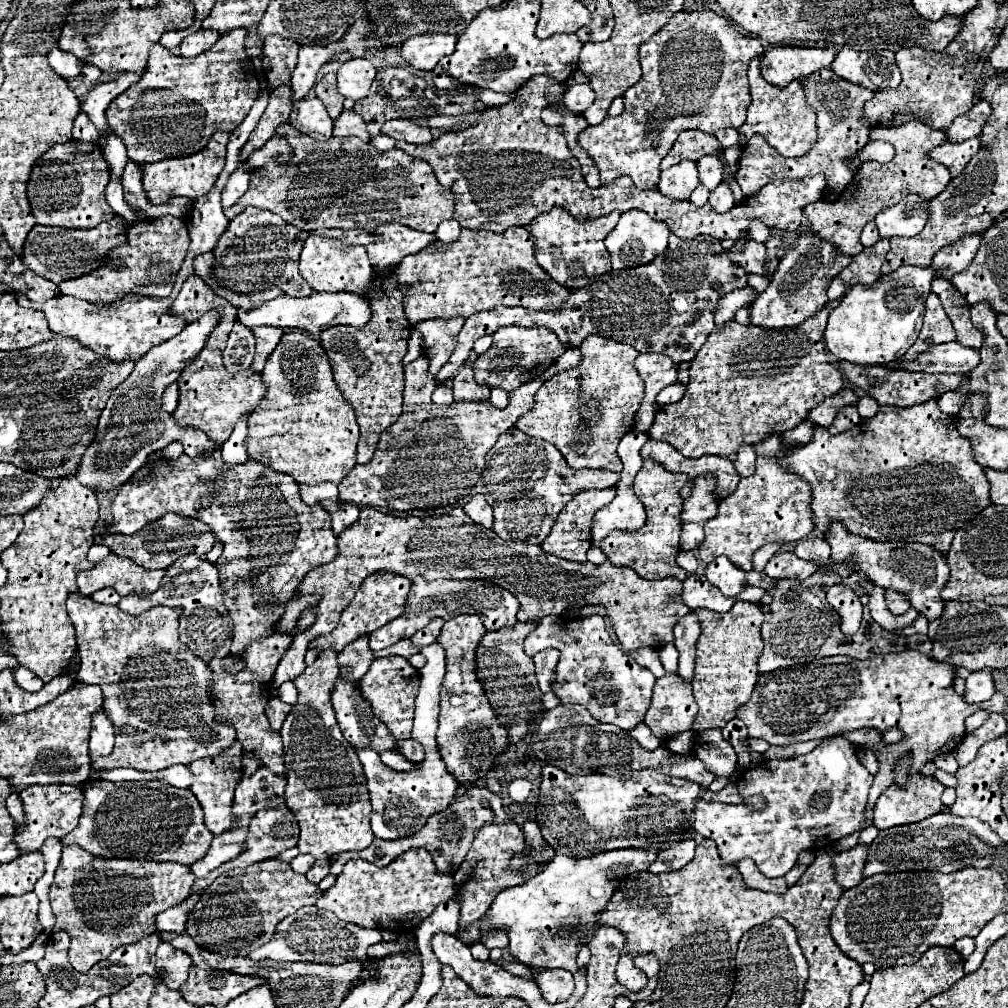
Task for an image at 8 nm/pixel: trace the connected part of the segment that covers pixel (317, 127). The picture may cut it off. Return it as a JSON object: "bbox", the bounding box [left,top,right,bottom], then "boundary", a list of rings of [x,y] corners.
{"bbox":[288,97,332,139],"boundary":[[[304,97],[304,99],[294,101],[288,123],[314,139],[332,137],[330,115],[326,113],[326,109],[318,97]]]}

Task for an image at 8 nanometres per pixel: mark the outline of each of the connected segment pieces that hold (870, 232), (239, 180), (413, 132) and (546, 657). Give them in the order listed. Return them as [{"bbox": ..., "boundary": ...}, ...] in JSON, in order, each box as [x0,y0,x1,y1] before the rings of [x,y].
[{"bbox":[860,221,880,247],"boundary":[[[870,221],[870,223],[864,225],[864,229],[862,229],[862,237],[860,237],[860,239],[862,239],[862,245],[864,245],[864,247],[870,247],[870,245],[874,245],[874,243],[880,239],[874,221]]]},{"bbox":[224,165,250,207],"boundary":[[[240,165],[228,179],[226,187],[224,187],[224,207],[232,207],[248,189],[248,181],[250,181],[250,167],[248,165]]]},{"bbox":[382,119,432,145],"boundary":[[[394,119],[394,121],[384,123],[382,133],[390,135],[392,139],[406,141],[406,143],[422,143],[422,145],[426,145],[426,143],[432,141],[432,133],[430,133],[428,127],[420,127],[416,123],[410,123],[408,119]]]},{"bbox":[534,649,560,693],"boundary":[[[544,649],[534,655],[534,665],[536,665],[536,677],[542,693],[552,689],[554,677],[556,677],[556,665],[560,661],[560,651],[558,649]]]}]

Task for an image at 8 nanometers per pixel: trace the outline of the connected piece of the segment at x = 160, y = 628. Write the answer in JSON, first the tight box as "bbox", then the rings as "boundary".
{"bbox":[66,593,236,771],"boundary":[[[70,593],[66,599],[68,615],[76,627],[76,641],[80,651],[80,671],[76,681],[96,683],[102,687],[104,711],[114,725],[116,745],[106,757],[94,759],[92,769],[118,769],[132,767],[138,771],[162,771],[170,765],[190,765],[200,757],[212,757],[234,745],[236,733],[226,723],[216,723],[208,683],[212,673],[206,663],[198,659],[186,645],[178,641],[178,615],[180,611],[156,605],[140,615],[130,615],[114,605],[96,603],[82,593]]]}

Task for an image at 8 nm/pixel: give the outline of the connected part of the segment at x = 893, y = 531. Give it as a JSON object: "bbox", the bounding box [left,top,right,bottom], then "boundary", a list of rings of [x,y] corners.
{"bbox":[752,399,990,553],"boundary":[[[930,399],[904,409],[884,405],[872,419],[860,421],[840,435],[830,435],[826,427],[814,425],[812,439],[800,447],[784,449],[780,435],[770,435],[752,447],[756,455],[774,457],[784,471],[804,477],[812,489],[810,509],[818,531],[826,533],[830,521],[844,521],[848,531],[856,535],[868,535],[870,539],[882,541],[918,541],[946,553],[956,529],[990,505],[984,469],[972,459],[970,441],[958,433],[956,425],[958,417],[944,415],[938,409],[936,399]]]}

